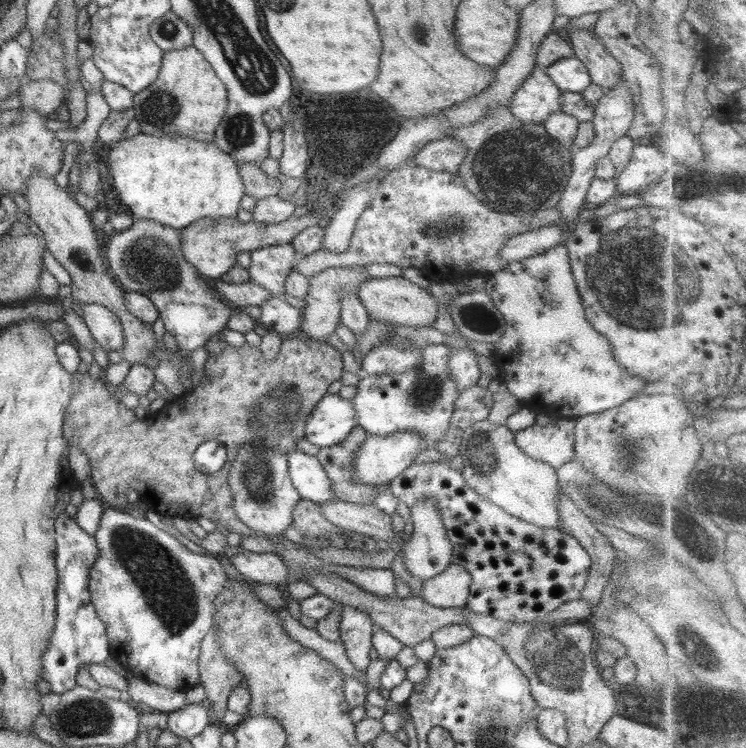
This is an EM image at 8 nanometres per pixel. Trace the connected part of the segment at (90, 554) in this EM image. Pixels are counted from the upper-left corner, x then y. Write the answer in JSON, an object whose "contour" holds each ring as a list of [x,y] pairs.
{"contour":[[[66,511],[55,519],[54,561],[57,569],[56,623],[50,633],[49,646],[42,654],[42,678],[50,684],[51,692],[61,694],[76,687],[76,675],[82,664],[103,664],[112,655],[106,625],[98,613],[88,591],[89,573],[99,558],[94,536],[84,532]]]}

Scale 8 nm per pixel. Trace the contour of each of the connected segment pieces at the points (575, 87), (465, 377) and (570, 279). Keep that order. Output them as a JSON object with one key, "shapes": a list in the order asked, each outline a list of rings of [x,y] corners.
{"shapes":[[[[575,57],[559,59],[552,66],[546,67],[545,74],[562,92],[582,93],[591,83],[585,65]]],[[[453,348],[450,350],[450,360],[448,360],[448,369],[452,379],[456,381],[458,394],[462,393],[466,387],[478,383],[480,378],[480,368],[478,359],[474,351],[462,350],[462,348]]],[[[565,244],[554,246],[542,254],[508,262],[504,270],[486,278],[484,288],[507,325],[504,334],[492,343],[491,359],[498,367],[498,380],[534,412],[549,414],[555,420],[564,417],[576,419],[610,410],[640,392],[651,390],[642,378],[624,372],[614,358],[614,346],[588,323]]]]}

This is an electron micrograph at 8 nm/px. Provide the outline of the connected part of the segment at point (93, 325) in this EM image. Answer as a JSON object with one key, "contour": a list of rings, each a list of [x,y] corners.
{"contour":[[[90,303],[83,305],[81,318],[90,329],[92,337],[107,352],[124,346],[124,329],[121,321],[106,306]]]}

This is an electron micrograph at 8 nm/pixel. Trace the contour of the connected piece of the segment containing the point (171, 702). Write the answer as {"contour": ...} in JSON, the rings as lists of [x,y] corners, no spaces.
{"contour":[[[136,676],[128,677],[128,690],[124,695],[136,707],[160,713],[171,713],[187,705],[186,691],[158,686]]]}

